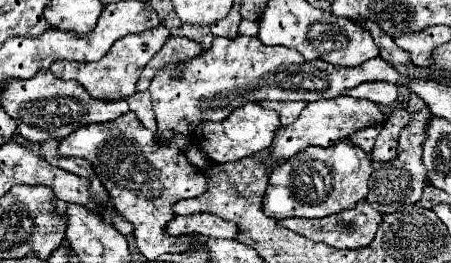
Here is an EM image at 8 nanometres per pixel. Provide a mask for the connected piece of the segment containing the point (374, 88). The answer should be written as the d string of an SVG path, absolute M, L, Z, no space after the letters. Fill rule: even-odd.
M363 82L351 90L345 90L343 94L353 98L365 98L379 106L391 106L397 100L397 86L391 82Z

